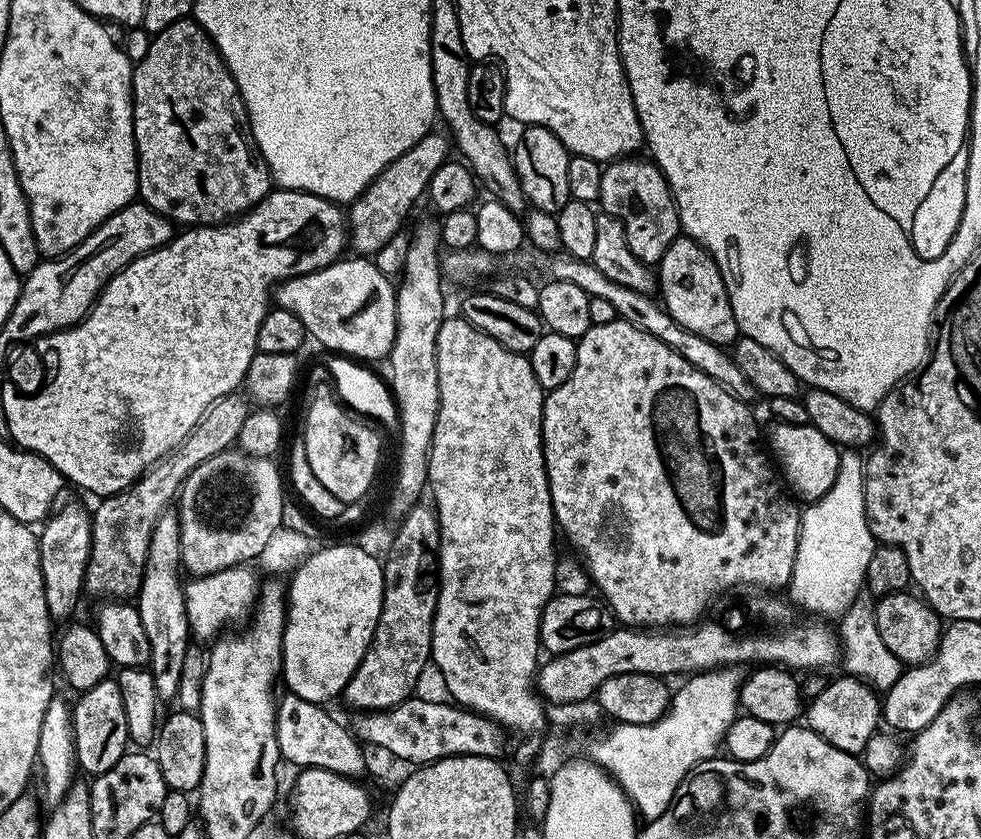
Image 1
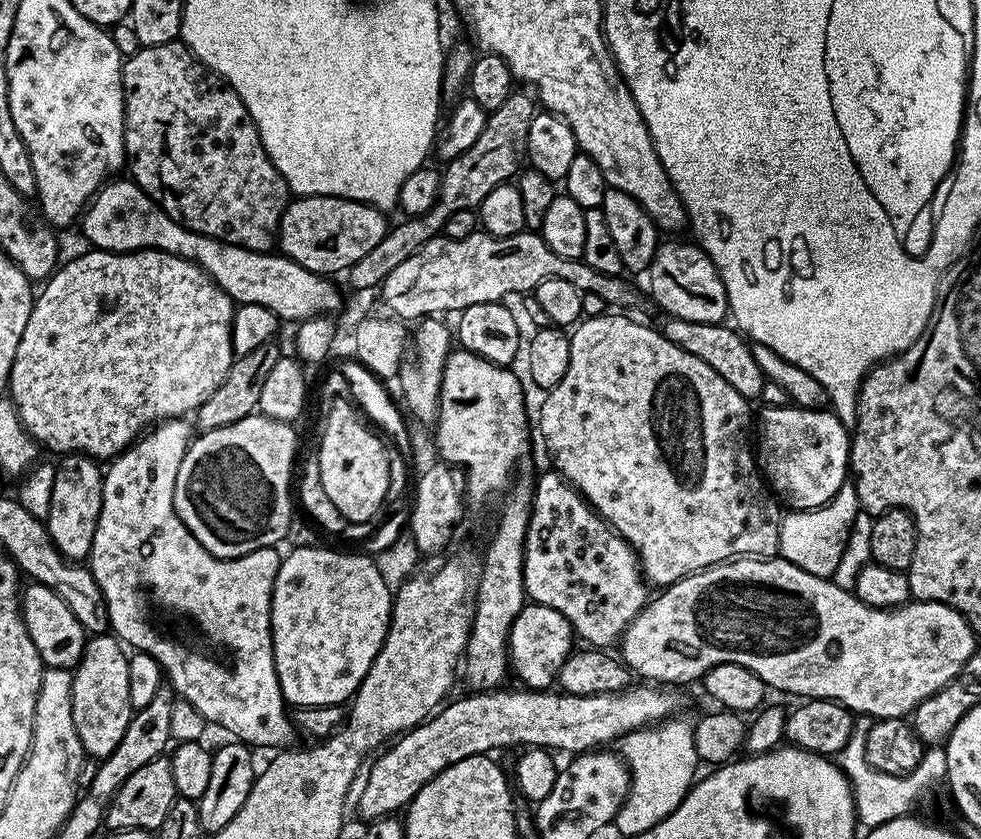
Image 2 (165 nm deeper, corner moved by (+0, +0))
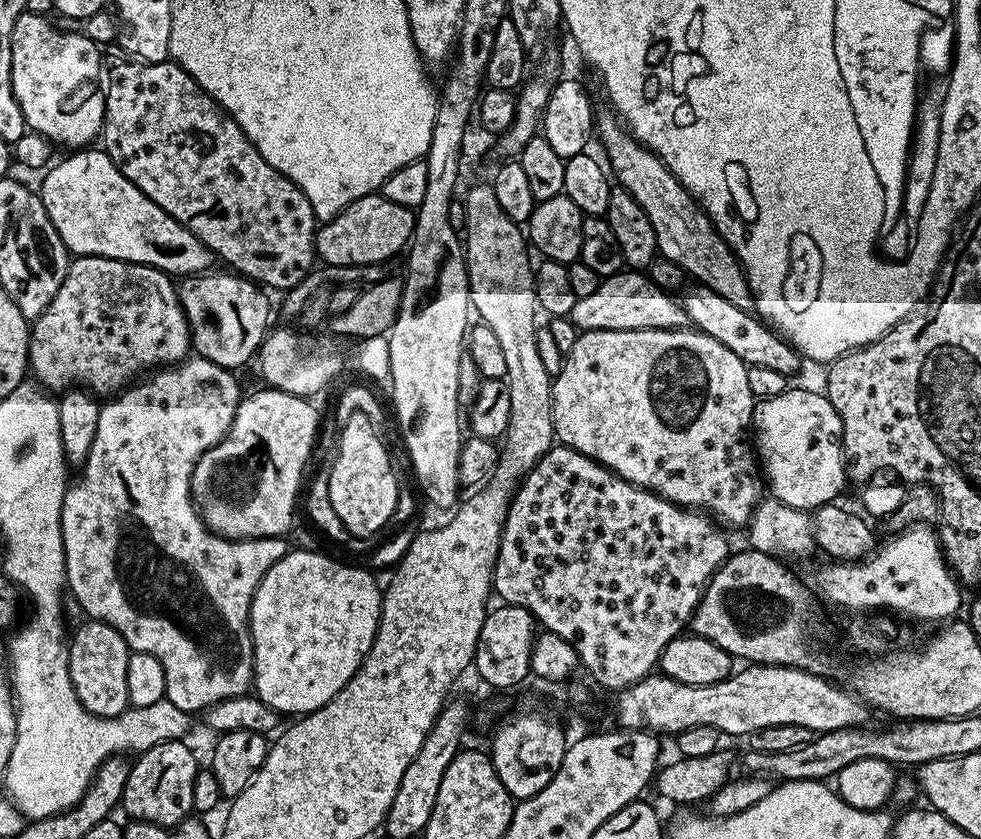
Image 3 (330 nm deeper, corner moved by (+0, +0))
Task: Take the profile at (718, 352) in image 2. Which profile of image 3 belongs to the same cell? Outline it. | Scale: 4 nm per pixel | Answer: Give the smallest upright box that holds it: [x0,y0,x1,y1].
[571,270,690,332]

